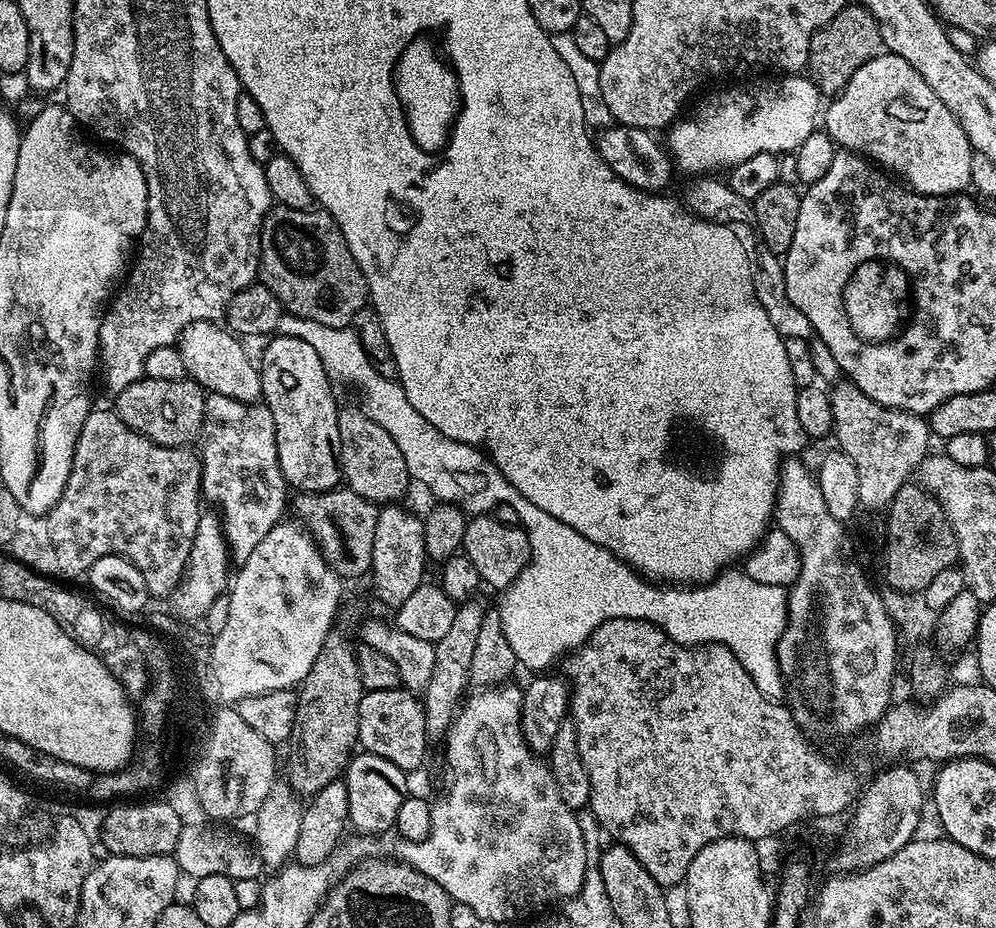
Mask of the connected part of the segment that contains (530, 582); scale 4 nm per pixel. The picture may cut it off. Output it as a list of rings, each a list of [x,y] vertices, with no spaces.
[[[399,402],[400,404],[384,404],[380,408],[379,419],[382,421],[382,427],[396,440],[398,444],[398,450],[401,451],[401,457],[406,464],[406,470],[409,477],[413,481],[416,480],[420,484],[425,484],[430,491],[436,495],[437,501],[445,504],[455,504],[459,506],[465,513],[472,516],[483,516],[491,513],[499,504],[509,504],[510,507],[516,511],[516,516],[519,523],[522,525],[524,533],[528,535],[528,550],[530,553],[530,559],[525,564],[522,571],[516,575],[516,580],[508,588],[503,589],[502,596],[504,596],[504,612],[502,611],[502,623],[504,626],[504,633],[506,634],[506,640],[510,642],[510,650],[514,650],[517,661],[521,665],[524,664],[528,668],[533,668],[533,673],[541,673],[551,660],[559,661],[565,654],[577,649],[580,645],[588,641],[588,636],[594,631],[598,630],[598,626],[602,626],[602,622],[607,620],[613,620],[614,618],[630,618],[631,620],[645,620],[650,622],[654,626],[658,626],[664,631],[666,635],[670,637],[674,642],[679,644],[686,644],[689,646],[699,646],[702,644],[721,644],[726,646],[729,650],[735,654],[738,658],[738,662],[744,667],[750,674],[750,678],[754,678],[754,682],[758,686],[758,690],[769,700],[779,701],[780,695],[783,697],[786,692],[786,685],[784,682],[784,675],[780,672],[780,667],[776,661],[776,644],[780,640],[780,636],[784,633],[784,627],[788,621],[788,593],[781,586],[766,586],[766,582],[754,582],[754,578],[750,578],[742,570],[725,570],[720,573],[714,580],[709,580],[699,586],[661,586],[659,583],[653,582],[640,575],[635,570],[626,570],[626,565],[623,560],[620,560],[613,552],[608,548],[598,546],[594,542],[590,542],[588,538],[582,538],[582,534],[578,534],[576,530],[570,526],[566,526],[566,522],[558,522],[558,518],[554,518],[550,514],[546,514],[544,510],[539,509],[538,506],[534,506],[534,502],[530,502],[528,498],[522,498],[522,494],[518,494],[518,490],[503,474],[501,474],[496,465],[484,455],[483,451],[479,448],[472,448],[468,444],[462,442],[454,442],[450,438],[441,436],[438,430],[434,430],[434,426],[430,426],[421,418],[417,416],[414,406],[410,406],[406,402]]]

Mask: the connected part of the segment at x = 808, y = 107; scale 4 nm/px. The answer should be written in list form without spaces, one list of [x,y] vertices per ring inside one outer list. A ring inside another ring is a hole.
[[[784,74],[779,78],[768,79],[772,80],[765,84],[740,84],[737,88],[712,92],[692,113],[689,111],[683,118],[677,119],[666,132],[666,148],[675,167],[679,171],[681,168],[684,172],[696,172],[692,174],[716,174],[719,173],[716,172],[719,168],[731,169],[732,165],[746,162],[746,158],[754,158],[754,154],[759,152],[795,153],[802,146],[802,142],[806,142],[806,138],[810,138],[810,134],[817,131],[822,93],[804,74]]]

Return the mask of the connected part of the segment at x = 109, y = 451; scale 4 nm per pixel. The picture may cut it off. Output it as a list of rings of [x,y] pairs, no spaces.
[[[89,411],[86,422],[80,431],[80,437],[74,450],[72,459],[72,473],[64,487],[64,495],[57,504],[50,509],[48,515],[48,540],[47,543],[55,553],[57,566],[63,572],[84,572],[87,573],[92,563],[103,556],[121,556],[129,560],[138,570],[142,570],[142,578],[146,578],[146,586],[153,597],[169,597],[180,585],[181,577],[185,572],[190,558],[190,550],[194,545],[194,536],[197,533],[199,518],[202,513],[202,493],[200,490],[200,461],[195,451],[183,448],[167,448],[161,444],[155,444],[150,438],[130,430],[116,415],[115,411],[96,412]]]

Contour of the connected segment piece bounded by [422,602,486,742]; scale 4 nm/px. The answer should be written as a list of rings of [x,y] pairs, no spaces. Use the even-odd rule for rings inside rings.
[[[464,602],[456,609],[456,617],[446,630],[446,638],[435,641],[436,657],[434,658],[434,674],[430,674],[430,682],[424,687],[422,703],[426,714],[426,730],[429,741],[447,737],[452,721],[456,718],[458,705],[465,695],[464,687],[469,687],[468,670],[470,658],[474,656],[474,645],[478,643],[478,630],[482,630],[482,622],[486,609],[480,604]],[[461,695],[461,696],[460,696]],[[457,703],[457,704],[456,704]]]

